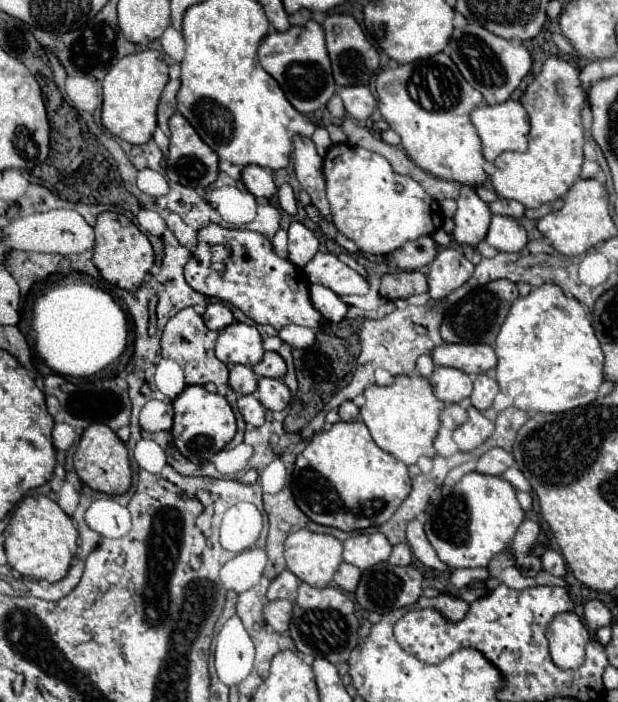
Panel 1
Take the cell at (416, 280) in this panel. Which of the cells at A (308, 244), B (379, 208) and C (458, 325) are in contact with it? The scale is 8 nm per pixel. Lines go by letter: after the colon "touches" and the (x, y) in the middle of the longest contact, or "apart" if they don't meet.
A: apart
B: apart
C: apart

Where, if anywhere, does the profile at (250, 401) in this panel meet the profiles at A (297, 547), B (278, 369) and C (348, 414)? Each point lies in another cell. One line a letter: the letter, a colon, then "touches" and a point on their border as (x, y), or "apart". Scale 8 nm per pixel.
A: apart
B: apart
C: apart

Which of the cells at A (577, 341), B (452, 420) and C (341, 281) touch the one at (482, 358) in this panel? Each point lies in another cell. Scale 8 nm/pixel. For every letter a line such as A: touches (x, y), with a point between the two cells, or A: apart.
A: touches (495, 355)
B: apart
C: apart

